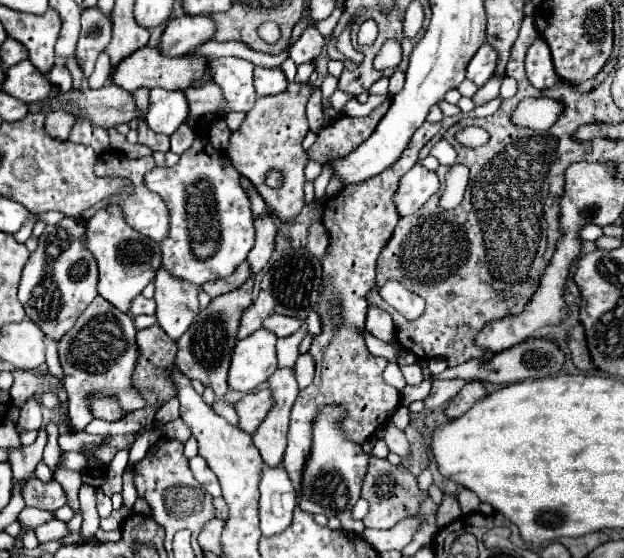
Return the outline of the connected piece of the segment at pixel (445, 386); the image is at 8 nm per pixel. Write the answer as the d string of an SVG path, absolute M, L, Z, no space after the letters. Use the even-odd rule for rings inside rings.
M453 379L453 381L433 381L431 393L423 401L425 403L425 411L433 411L433 409L449 403L461 391L463 385L465 385L465 381L459 381L459 379Z

